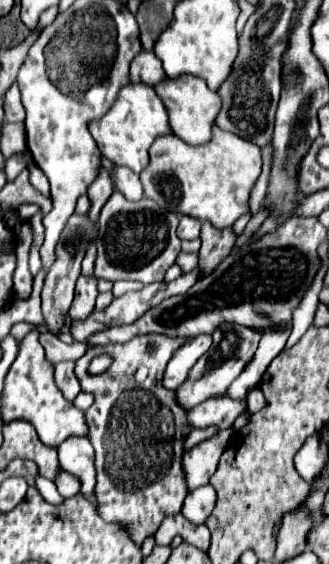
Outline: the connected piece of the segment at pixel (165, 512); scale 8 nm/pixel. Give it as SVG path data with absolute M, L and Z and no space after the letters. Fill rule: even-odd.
M145 333L135 335L127 343L113 345L97 345L89 347L87 353L77 361L75 375L81 383L83 391L95 395L95 403L85 411L85 421L89 427L89 439L95 447L95 469L97 469L97 485L95 485L95 507L97 513L105 521L123 521L125 525L135 525L135 541L139 545L157 531L161 521L169 515L181 511L181 505L187 497L187 483L183 475L183 441L191 433L191 425L187 423L187 409L177 403L177 395L171 389L163 387L163 371L173 353L185 345L189 339L185 337L169 337L161 333ZM155 345L153 353L147 353L147 347ZM107 353L113 357L113 365L99 375L89 373L89 363L93 357Z

